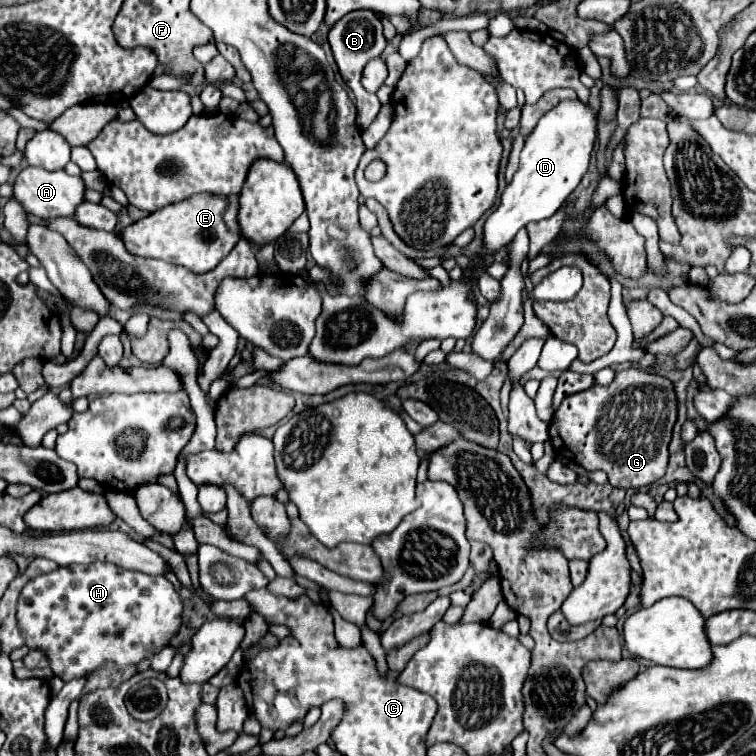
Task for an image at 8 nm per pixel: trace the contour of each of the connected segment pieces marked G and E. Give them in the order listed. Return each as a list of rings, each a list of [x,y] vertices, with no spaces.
[[[639,368],[623,370],[609,386],[591,386],[567,396],[549,424],[553,448],[585,470],[603,470],[617,488],[639,490],[665,476],[667,446],[677,420],[673,384]]]
[[[197,194],[195,198],[185,198],[183,202],[165,206],[163,210],[127,226],[121,240],[131,254],[165,260],[195,274],[203,274],[213,270],[239,242],[237,210],[239,196],[235,194],[231,198],[219,198],[219,194]]]

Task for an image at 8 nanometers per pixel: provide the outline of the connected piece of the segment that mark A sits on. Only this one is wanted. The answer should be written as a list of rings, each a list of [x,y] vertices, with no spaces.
[[[25,166],[15,182],[13,182],[13,198],[33,216],[39,218],[57,218],[57,216],[71,216],[75,208],[83,202],[85,182],[79,176],[69,176],[65,170],[47,172],[37,166]]]

